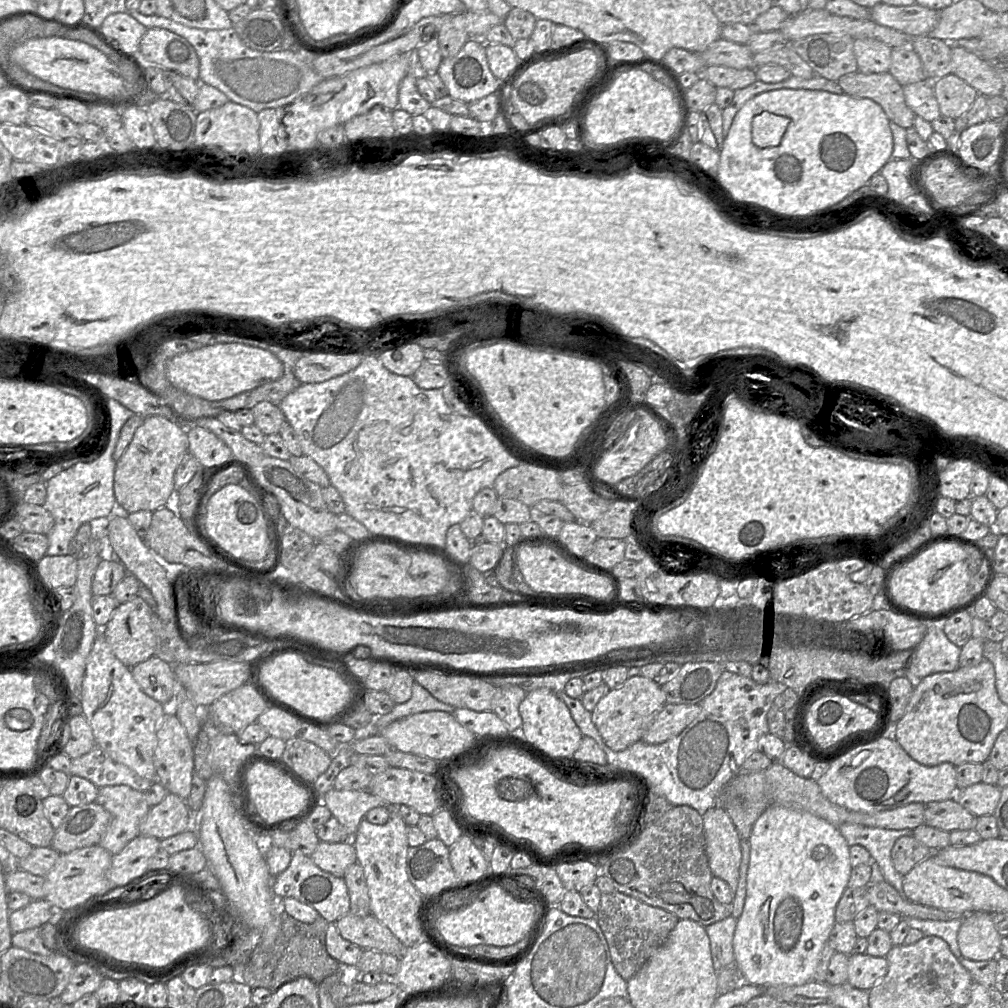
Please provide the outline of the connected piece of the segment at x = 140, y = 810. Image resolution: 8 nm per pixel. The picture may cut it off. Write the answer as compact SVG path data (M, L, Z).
M126 785L99 788L96 802L111 814L111 823L99 845L116 855L140 835L140 824L151 807L145 792Z

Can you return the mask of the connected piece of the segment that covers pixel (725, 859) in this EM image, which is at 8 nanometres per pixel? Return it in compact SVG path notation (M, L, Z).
M721 806L708 809L702 819L711 873L728 884L734 898L742 860L740 836L727 811Z

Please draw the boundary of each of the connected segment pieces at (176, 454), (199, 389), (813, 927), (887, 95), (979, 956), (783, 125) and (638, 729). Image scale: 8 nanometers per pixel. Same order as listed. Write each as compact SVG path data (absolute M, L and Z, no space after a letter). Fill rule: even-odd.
M163 416L145 417L135 431L127 449L116 462L113 490L117 504L127 513L155 511L166 507L178 513L178 491L174 489L174 474L188 452L188 424L172 422Z
M238 343L205 346L178 354L166 364L170 383L187 394L218 401L278 380L283 375L282 362L268 350Z
M771 804L755 821L750 837L750 862L747 872L747 887L744 908L741 916L737 920L733 937L733 952L735 965L741 974L742 980L748 984L757 986L772 985L803 985L813 981L813 977L818 966L820 956L825 943L828 941L830 933L836 923L835 909L847 888L851 875L852 866L850 862L850 846L842 836L839 829L826 820L819 818L807 811L785 807L779 804Z
M856 71L838 81L843 93L873 100L879 104L890 121L908 129L914 125L915 114L908 107L903 86L890 74L864 74Z
M987 912L965 915L957 935L962 956L972 961L996 959L1000 955L1002 938L992 914Z
M764 111L753 118L752 140L759 148L777 146L786 132L790 119Z
M638 675L629 677L620 687L610 689L592 711L592 722L605 744L620 752L640 741L643 734L666 704L666 696L655 681Z

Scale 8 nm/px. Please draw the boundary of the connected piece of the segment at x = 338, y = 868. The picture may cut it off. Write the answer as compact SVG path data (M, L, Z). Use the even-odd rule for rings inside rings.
M352 838L338 843L320 841L311 858L320 869L337 877L344 877L347 868L357 862Z

